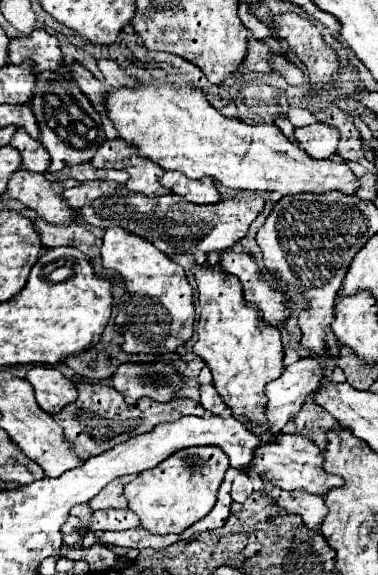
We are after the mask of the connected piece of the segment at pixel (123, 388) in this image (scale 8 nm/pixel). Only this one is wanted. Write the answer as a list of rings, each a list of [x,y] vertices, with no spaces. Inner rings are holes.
[[[156,361],[120,365],[120,369],[116,369],[116,377],[112,377],[112,385],[122,393],[126,403],[136,403],[140,397],[170,401],[184,383],[170,363]]]

